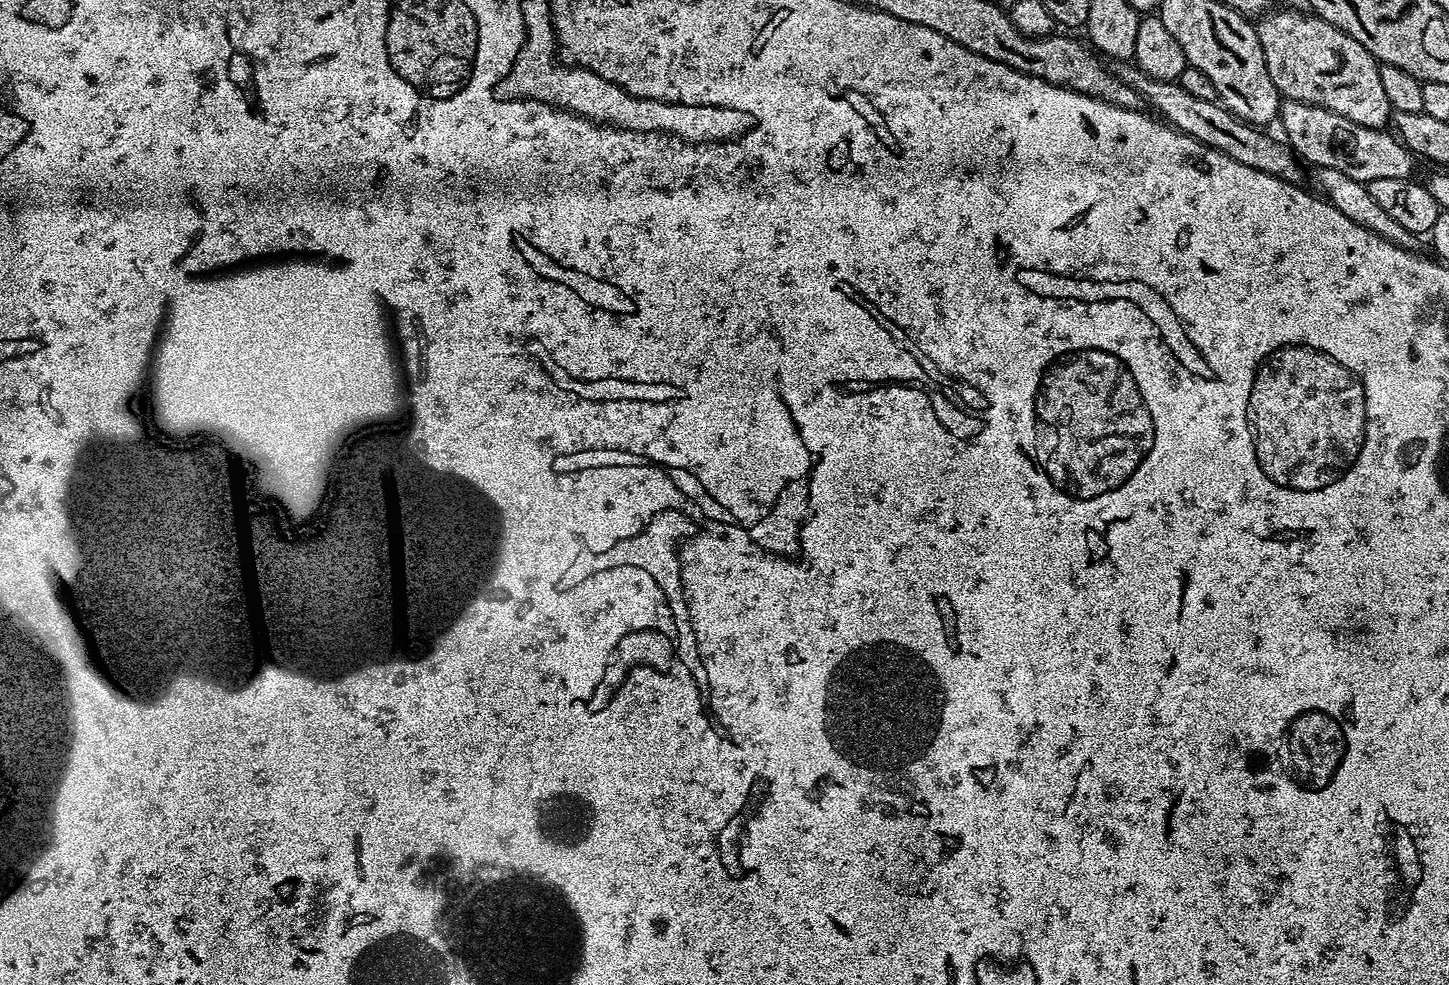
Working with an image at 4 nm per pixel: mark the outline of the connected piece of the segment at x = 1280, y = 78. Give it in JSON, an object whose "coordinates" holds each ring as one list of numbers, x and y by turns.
{"coordinates":[[1307,11,1271,12,1261,15,1254,25,1270,70,1270,82,1284,100,1317,104,1350,118,1350,122,1358,122,1358,126,1389,127,1394,109,1382,90,1381,65,1360,42]]}

